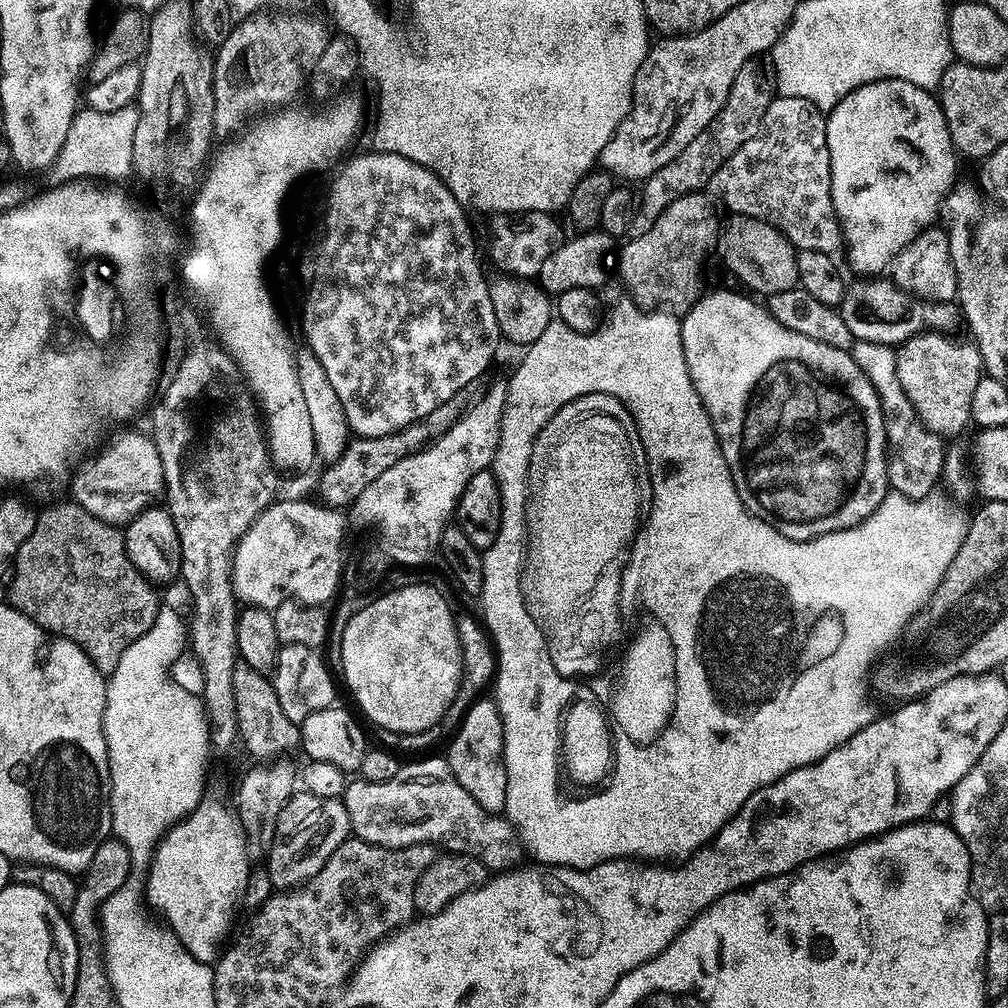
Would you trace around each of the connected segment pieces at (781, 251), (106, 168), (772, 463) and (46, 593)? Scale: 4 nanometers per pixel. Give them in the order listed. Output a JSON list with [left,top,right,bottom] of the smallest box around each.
[[722,215,797,298],[51,106,139,184],[680,292,890,540],[6,502,162,674]]

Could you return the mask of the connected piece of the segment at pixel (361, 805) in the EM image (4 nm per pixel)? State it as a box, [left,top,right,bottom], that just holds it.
[342,757,522,870]

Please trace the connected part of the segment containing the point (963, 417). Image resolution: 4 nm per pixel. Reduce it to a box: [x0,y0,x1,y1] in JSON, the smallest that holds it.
[896,330,982,438]

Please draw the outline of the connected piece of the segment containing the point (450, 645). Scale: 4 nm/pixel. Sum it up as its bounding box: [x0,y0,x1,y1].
[338,582,464,735]

